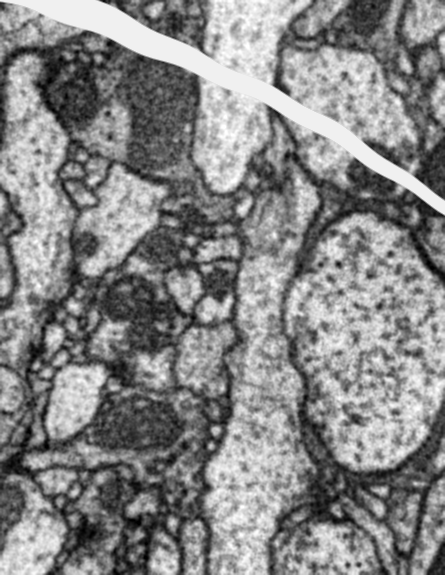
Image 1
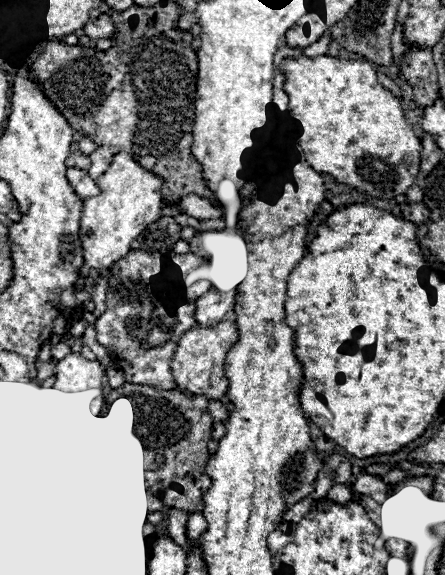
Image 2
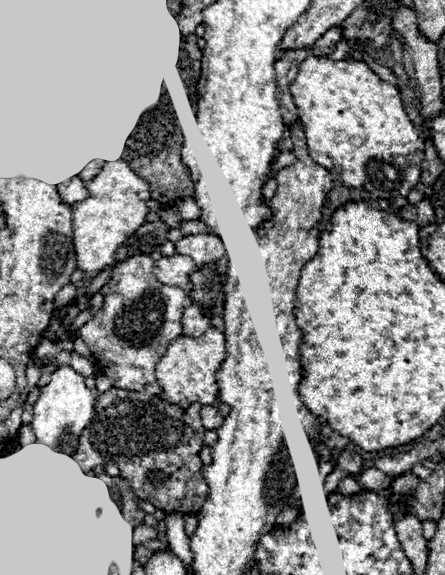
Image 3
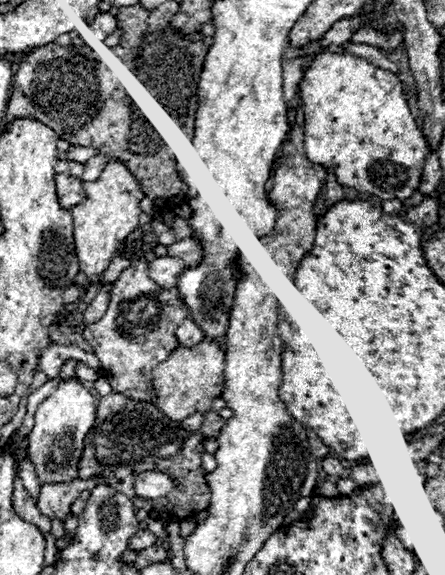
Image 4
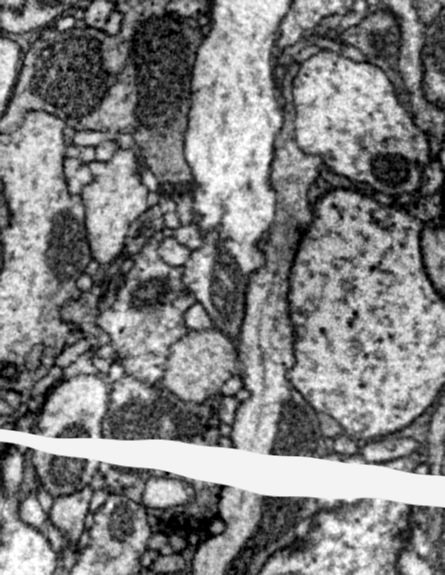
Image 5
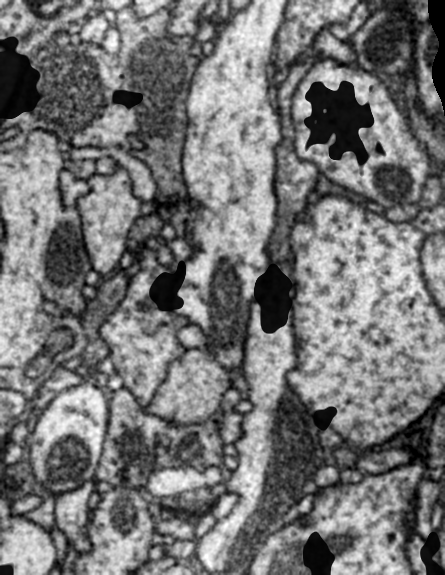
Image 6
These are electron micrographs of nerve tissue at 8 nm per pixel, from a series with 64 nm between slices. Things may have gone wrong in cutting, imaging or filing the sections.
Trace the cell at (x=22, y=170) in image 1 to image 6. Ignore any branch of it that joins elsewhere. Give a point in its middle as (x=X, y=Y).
(x=44, y=258)

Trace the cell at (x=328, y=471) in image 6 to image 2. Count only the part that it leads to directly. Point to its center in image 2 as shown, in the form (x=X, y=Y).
(x=340, y=495)

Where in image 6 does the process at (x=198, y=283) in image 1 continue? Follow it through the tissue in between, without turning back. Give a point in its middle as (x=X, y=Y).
(x=165, y=256)

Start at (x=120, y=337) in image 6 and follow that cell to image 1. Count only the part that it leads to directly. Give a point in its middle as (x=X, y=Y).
(x=139, y=331)

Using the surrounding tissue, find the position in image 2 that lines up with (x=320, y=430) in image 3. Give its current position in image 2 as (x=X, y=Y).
(x=311, y=433)

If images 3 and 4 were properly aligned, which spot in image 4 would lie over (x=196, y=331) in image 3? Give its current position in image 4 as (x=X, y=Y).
(x=194, y=334)

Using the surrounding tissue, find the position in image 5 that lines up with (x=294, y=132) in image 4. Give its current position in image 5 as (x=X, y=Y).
(x=287, y=126)

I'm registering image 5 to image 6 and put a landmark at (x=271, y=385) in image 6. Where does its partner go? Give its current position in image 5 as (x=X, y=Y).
(x=272, y=377)

